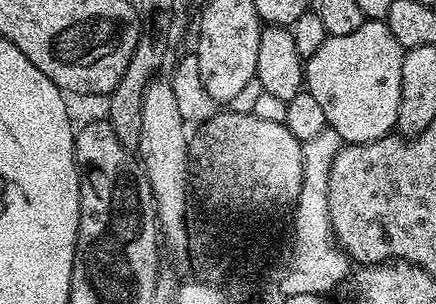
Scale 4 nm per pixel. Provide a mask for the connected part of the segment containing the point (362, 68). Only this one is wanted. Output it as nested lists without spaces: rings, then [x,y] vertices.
[[[364,20],[353,35],[337,35],[327,37],[313,55],[305,61],[306,92],[321,103],[321,111],[325,111],[325,119],[330,129],[337,131],[340,142],[349,145],[364,145],[388,136],[395,129],[397,111],[401,103],[401,63],[405,50],[393,39],[393,31],[389,31],[386,21]]]

